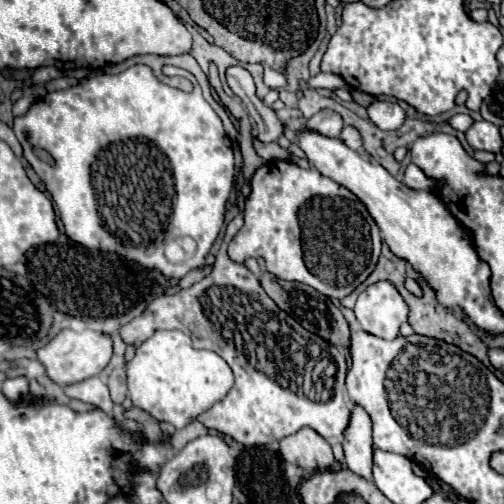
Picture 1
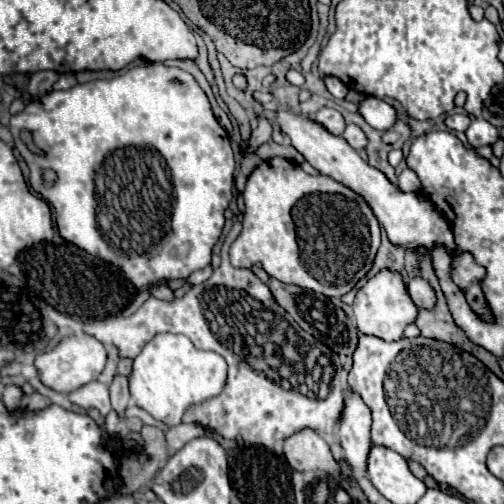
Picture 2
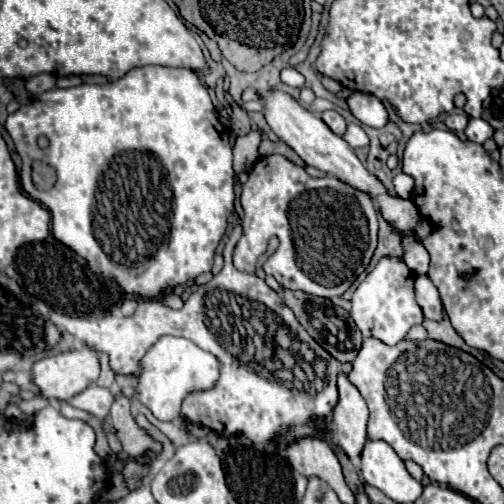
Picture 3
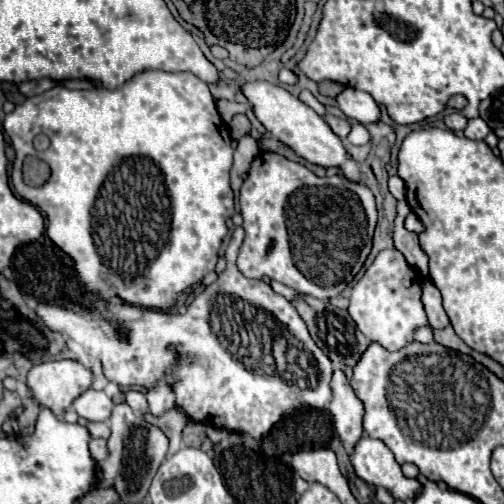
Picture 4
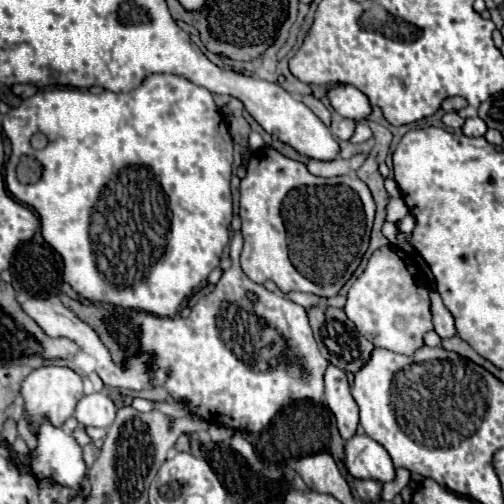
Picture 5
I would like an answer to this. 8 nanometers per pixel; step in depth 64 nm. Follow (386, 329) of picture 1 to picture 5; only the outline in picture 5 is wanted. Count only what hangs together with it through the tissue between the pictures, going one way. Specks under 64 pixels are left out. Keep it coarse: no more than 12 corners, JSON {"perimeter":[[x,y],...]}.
{"perimeter":[[380,246],[344,312],[376,348],[412,356],[432,330],[424,272]]}

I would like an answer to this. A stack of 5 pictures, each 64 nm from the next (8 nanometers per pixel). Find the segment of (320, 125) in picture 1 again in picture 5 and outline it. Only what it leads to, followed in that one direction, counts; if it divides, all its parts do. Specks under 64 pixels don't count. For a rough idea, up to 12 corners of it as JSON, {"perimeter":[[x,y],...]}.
{"perimeter":[[342,118],[332,122],[332,134],[350,140],[356,122]]}

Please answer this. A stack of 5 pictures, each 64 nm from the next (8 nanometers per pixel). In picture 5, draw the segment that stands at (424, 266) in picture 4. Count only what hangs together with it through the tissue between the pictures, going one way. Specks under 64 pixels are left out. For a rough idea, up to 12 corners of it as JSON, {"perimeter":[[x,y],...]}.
{"perimeter":[[388,198],[386,220],[396,224],[408,214],[402,198]]}

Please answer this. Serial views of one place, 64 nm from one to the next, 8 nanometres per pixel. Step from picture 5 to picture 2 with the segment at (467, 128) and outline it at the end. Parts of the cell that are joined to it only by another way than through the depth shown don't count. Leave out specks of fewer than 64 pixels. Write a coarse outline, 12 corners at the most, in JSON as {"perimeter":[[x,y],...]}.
{"perimeter":[[474,118],[466,136],[474,148],[492,146],[498,130],[484,118]]}

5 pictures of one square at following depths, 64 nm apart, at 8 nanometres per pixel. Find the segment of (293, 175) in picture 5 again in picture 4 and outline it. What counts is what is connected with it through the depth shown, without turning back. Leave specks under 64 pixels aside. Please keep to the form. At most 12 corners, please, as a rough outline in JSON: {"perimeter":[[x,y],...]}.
{"perimeter":[[260,152],[238,268],[338,296],[370,254],[364,182]]}

